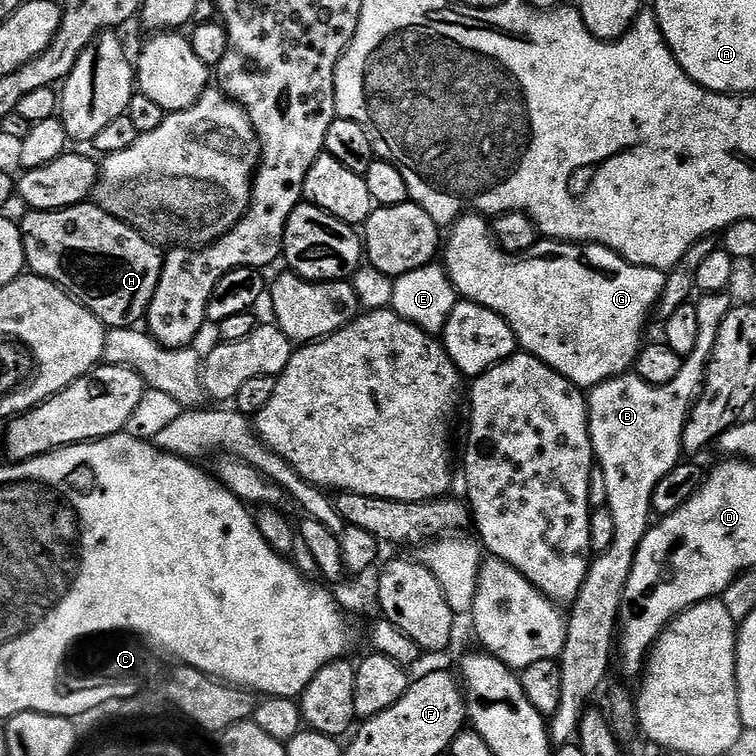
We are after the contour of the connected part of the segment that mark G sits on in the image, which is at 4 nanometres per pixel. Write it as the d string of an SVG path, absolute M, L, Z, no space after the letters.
M479 214L460 217L455 224L451 225L449 232L452 233L449 236L447 233L446 243L442 248L442 264L457 293L463 299L494 310L494 314L498 314L510 326L510 330L516 336L517 345L528 355L538 358L543 364L550 366L558 374L565 376L571 384L575 384L581 390L591 390L596 385L611 380L613 376L625 375L635 365L636 355L639 354L642 341L645 339L645 337L643 338L644 327L648 324L648 315L653 315L654 309L660 300L660 295L664 290L665 273L658 271L657 268L643 268L637 264L626 262L618 253L611 252L609 248L603 248L600 244L557 242L547 238L541 239L540 243L535 244L523 256L509 256L500 248L499 244L493 241L489 221Z

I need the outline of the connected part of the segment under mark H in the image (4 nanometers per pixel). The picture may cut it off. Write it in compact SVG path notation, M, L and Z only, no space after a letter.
M94 202L75 204L69 208L59 208L57 212L28 210L24 219L19 223L19 226L20 233L24 236L24 259L27 267L31 269L35 275L40 276L42 279L48 279L50 282L57 284L58 287L64 289L69 295L75 297L76 300L80 301L80 303L87 307L89 311L94 313L107 329L130 328L139 325L141 321L147 317L148 307L154 298L154 290L158 286L160 272L164 268L164 256L162 255L161 249L153 244L151 240L147 240L137 228L131 228L126 222L122 222L118 218L106 214Z

